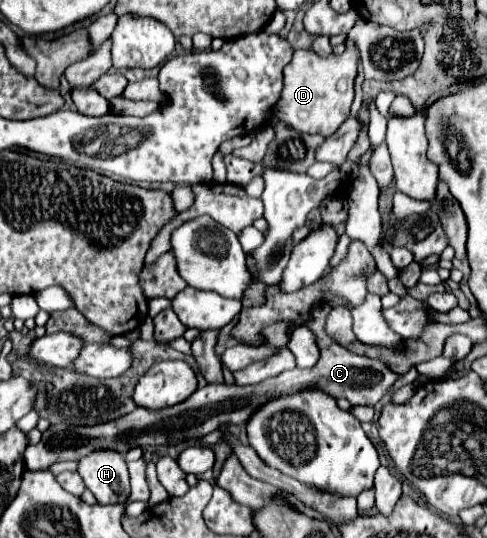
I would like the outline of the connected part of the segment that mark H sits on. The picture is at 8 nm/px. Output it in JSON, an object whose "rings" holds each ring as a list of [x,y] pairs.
{"rings":[[[99,449],[77,461],[79,475],[101,505],[123,503],[129,495],[129,471],[121,453]]]}

